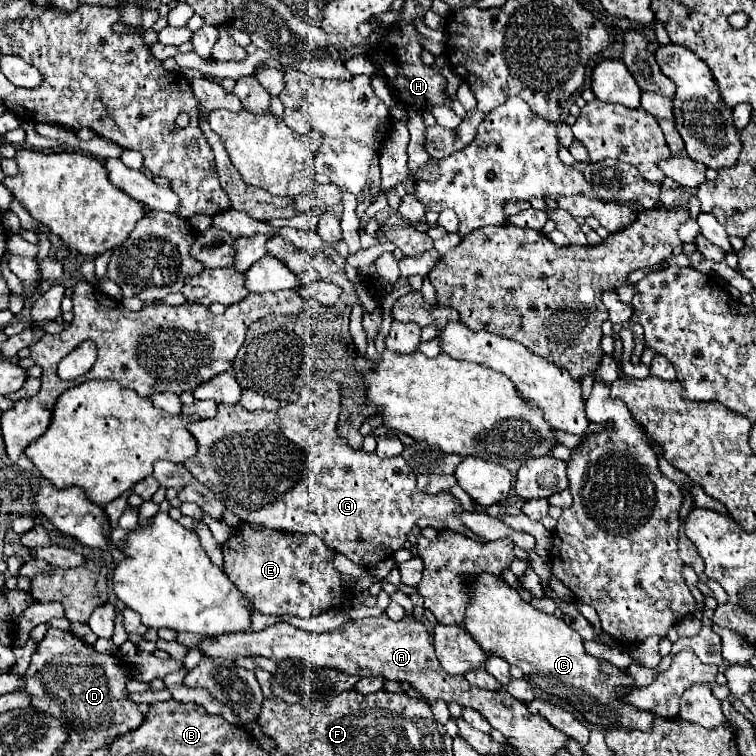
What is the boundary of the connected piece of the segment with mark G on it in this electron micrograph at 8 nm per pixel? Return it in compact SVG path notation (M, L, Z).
M312 380L304 388L298 402L278 412L248 412L240 404L220 404L214 418L188 424L190 434L198 440L198 454L184 462L186 470L208 486L242 522L272 530L316 534L328 542L328 546L364 568L392 558L394 552L404 546L418 518L444 520L454 512L454 498L450 492L426 494L416 488L416 474L402 456L378 458L374 452L352 450L348 446L336 430L342 390L334 380Z

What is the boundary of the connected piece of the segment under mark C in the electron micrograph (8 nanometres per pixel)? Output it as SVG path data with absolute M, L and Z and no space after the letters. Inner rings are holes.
M482 574L472 580L470 594L472 600L466 610L464 628L474 636L482 650L520 666L524 678L534 688L568 702L594 726L652 732L656 720L654 712L636 710L636 706L624 702L624 696L634 688L634 678L628 670L586 654L582 636L562 618L538 612L532 604L524 602L512 586L492 574ZM618 688L624 688L624 694L618 694Z

